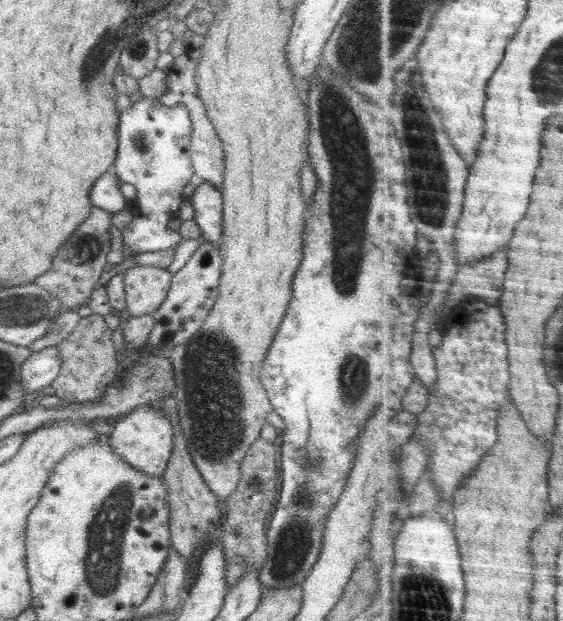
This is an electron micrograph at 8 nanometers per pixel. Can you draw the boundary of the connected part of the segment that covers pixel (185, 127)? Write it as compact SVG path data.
M144 97L131 104L119 113L119 123L117 126L117 155L111 171L124 182L132 184L136 188L136 198L130 201L128 209L131 210L132 221L124 231L122 231L122 243L132 251L132 254L150 253L164 250L172 250L182 240L182 235L172 231L168 227L170 218L178 212L180 204L184 199L182 194L186 185L192 178L193 166L189 155L191 143L192 123L185 104L166 106L157 98Z

